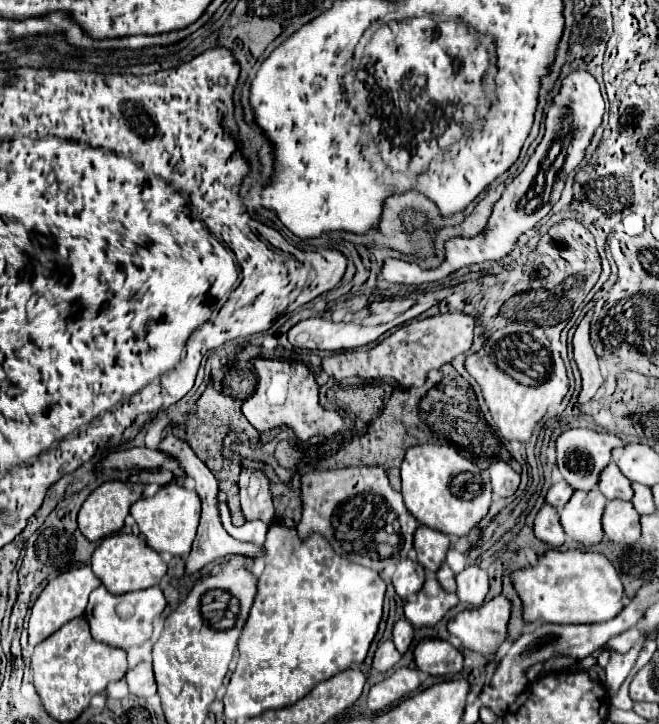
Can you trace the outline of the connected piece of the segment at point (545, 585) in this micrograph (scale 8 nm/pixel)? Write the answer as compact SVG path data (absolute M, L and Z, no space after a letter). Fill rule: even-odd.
M546 550L534 566L512 574L512 584L522 600L524 622L550 624L594 624L614 618L622 608L624 588L616 568L606 556L592 550Z

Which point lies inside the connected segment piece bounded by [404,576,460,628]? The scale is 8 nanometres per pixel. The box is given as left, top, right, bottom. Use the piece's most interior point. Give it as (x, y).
(432, 602)

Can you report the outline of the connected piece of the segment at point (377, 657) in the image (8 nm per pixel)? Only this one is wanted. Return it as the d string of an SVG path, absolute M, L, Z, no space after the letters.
M392 638L382 642L374 654L374 662L372 662L372 670L374 672L388 672L398 660L400 660L400 652L394 648Z

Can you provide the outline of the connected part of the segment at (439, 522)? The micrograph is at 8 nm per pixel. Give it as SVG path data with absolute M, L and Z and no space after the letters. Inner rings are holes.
M412 446L402 462L402 496L408 512L420 520L420 524L448 536L464 536L490 508L490 476L472 460L460 456L452 446Z

